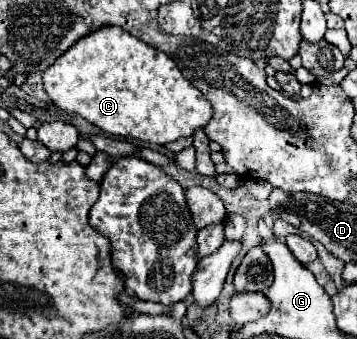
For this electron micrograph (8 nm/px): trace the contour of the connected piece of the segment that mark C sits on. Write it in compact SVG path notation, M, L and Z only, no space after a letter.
M117 26L91 32L89 36L73 44L71 50L67 50L53 66L49 66L49 70L43 72L43 86L55 106L63 112L79 114L81 118L111 136L137 138L141 142L157 146L167 146L169 142L191 136L195 130L203 128L213 116L213 106L205 100L199 88L185 80L185 76L177 70L173 60L167 58L167 54L161 54L161 50L147 46L145 42L133 38L129 32Z

